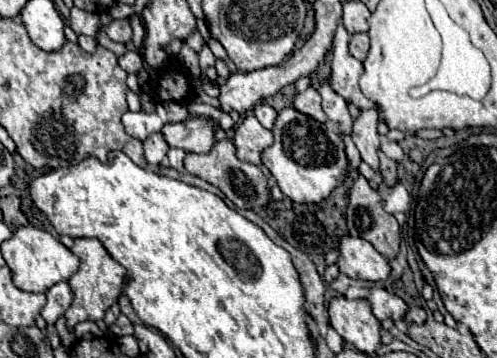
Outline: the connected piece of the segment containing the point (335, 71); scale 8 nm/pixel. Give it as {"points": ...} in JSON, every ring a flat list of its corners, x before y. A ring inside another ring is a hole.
{"points":[[339,25,335,33,335,43,333,43,329,85,337,95,341,95,347,103,353,103,357,109,373,109,377,105,369,101,359,89,359,77,363,75,363,63,349,53,349,39,351,37,345,31,345,27]]}

